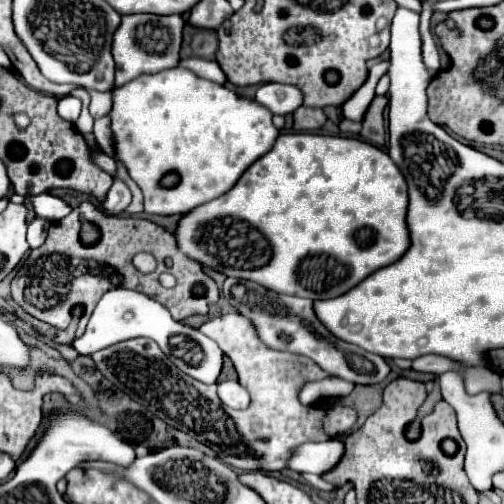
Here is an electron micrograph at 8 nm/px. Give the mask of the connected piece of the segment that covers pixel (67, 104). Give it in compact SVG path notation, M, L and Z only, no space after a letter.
M67 95L58 101L57 111L62 119L75 123L82 110L82 102L79 98Z

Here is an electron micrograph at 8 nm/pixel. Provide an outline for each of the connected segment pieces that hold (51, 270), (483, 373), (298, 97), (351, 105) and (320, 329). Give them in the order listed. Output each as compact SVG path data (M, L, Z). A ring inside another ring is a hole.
M84 201L78 209L74 209L62 221L52 223L48 239L42 247L30 251L28 259L18 269L16 277L12 279L12 299L32 317L50 323L58 329L66 329L72 321L72 309L76 305L82 307L82 317L78 323L76 337L80 337L86 329L90 313L94 311L100 297L110 291L112 287L126 287L146 293L148 297L160 301L176 321L182 321L190 315L206 315L210 303L218 301L218 287L214 279L210 279L194 259L186 259L178 251L174 233L166 231L164 227L138 217L106 217L98 207L90 201ZM80 215L86 217L92 225L98 227L100 239L92 245L84 245L80 241ZM140 251L148 251L156 257L158 267L154 273L140 273L132 265L132 257ZM169 273L176 279L176 284L166 288L160 285L160 275ZM202 283L206 287L204 297L196 297L192 287Z
M474 367L464 373L466 377L466 391L468 395L476 395L478 391L490 391L490 393L500 393L500 377L492 373L490 369Z
M264 83L256 91L256 101L274 115L288 115L302 105L302 93L294 85Z
M376 63L370 69L370 75L368 75L366 83L342 105L342 113L344 113L346 119L360 121L366 115L366 109L368 109L368 105L374 99L374 87L376 87L378 79L386 73L386 69L388 69L388 63Z
M228 277L224 281L222 293L234 309L238 309L242 315L246 315L250 319L250 323L254 323L258 337L270 349L290 351L296 355L310 357L324 371L328 371L328 375L334 375L334 377L340 377L340 379L352 381L352 383L364 383L364 385L380 383L390 373L388 363L380 355L368 353L352 343L344 343L342 339L334 337L318 321L318 317L314 313L312 299L302 299L302 297L294 297L294 295L280 295L280 293L274 293L274 291L258 285L258 283L234 279L234 277Z

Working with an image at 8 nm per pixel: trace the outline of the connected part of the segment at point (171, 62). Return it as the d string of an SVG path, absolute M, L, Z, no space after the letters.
M124 15L114 33L112 55L116 61L116 87L144 75L158 73L178 65L178 51L182 45L184 21L180 15Z

